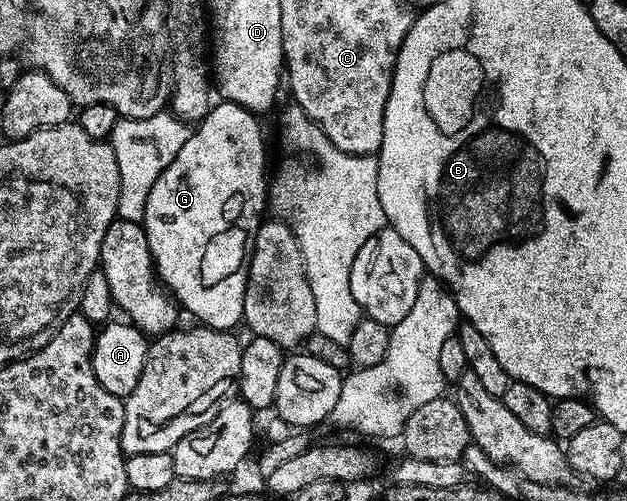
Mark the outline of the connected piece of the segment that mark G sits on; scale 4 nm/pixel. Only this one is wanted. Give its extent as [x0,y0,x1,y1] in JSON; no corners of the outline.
[141,102,268,331]

